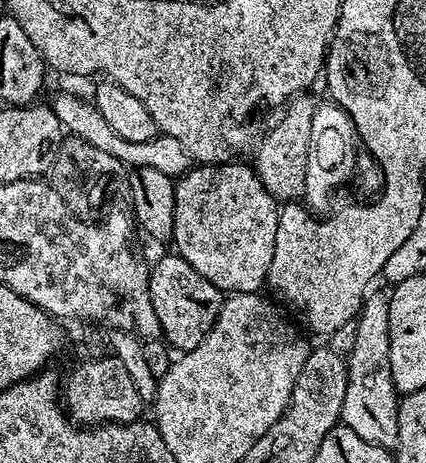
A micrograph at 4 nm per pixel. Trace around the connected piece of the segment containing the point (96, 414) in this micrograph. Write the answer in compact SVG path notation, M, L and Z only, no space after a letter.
M109 355L97 361L81 360L79 364L68 385L66 381L66 388L62 393L73 422L83 423L88 427L97 423L128 424L143 416L144 402L135 390L127 368L118 358Z

